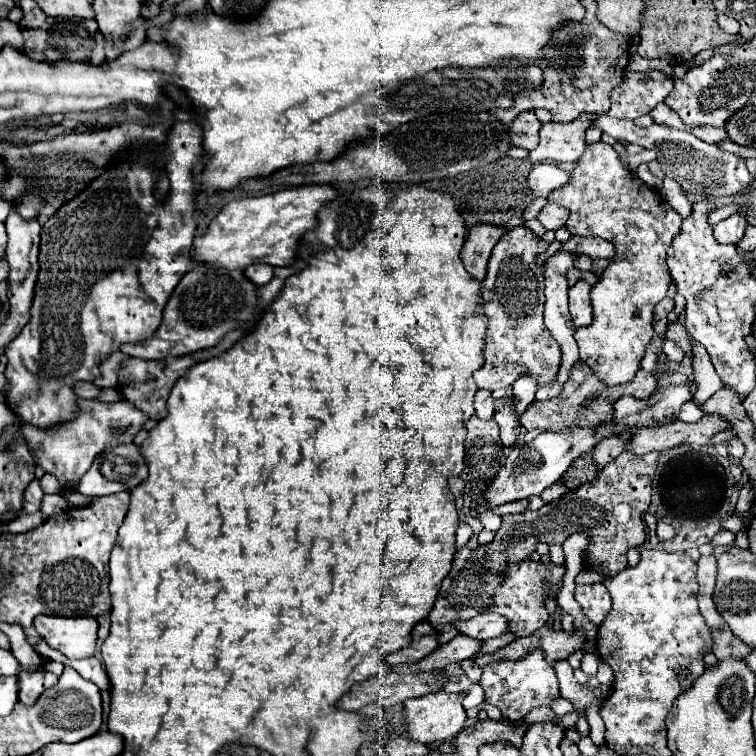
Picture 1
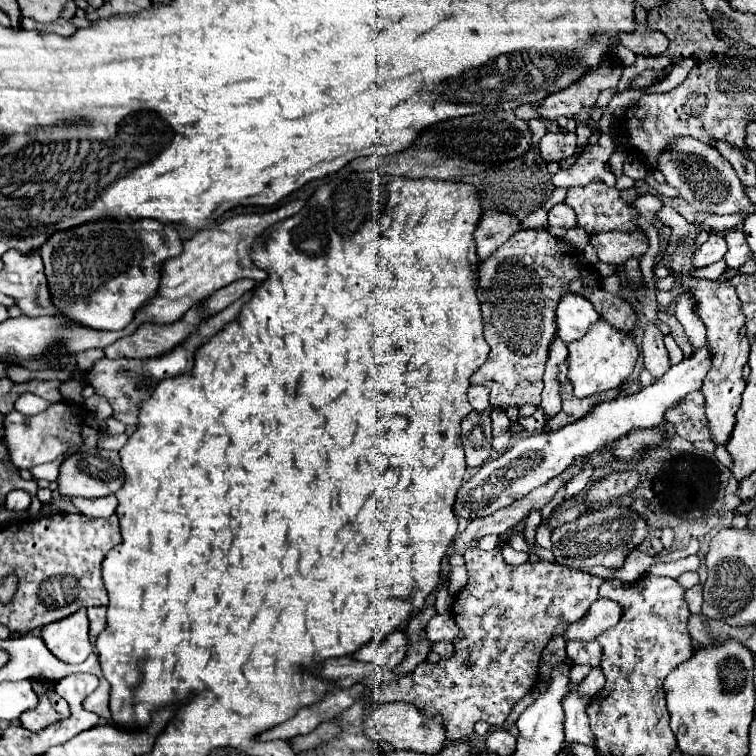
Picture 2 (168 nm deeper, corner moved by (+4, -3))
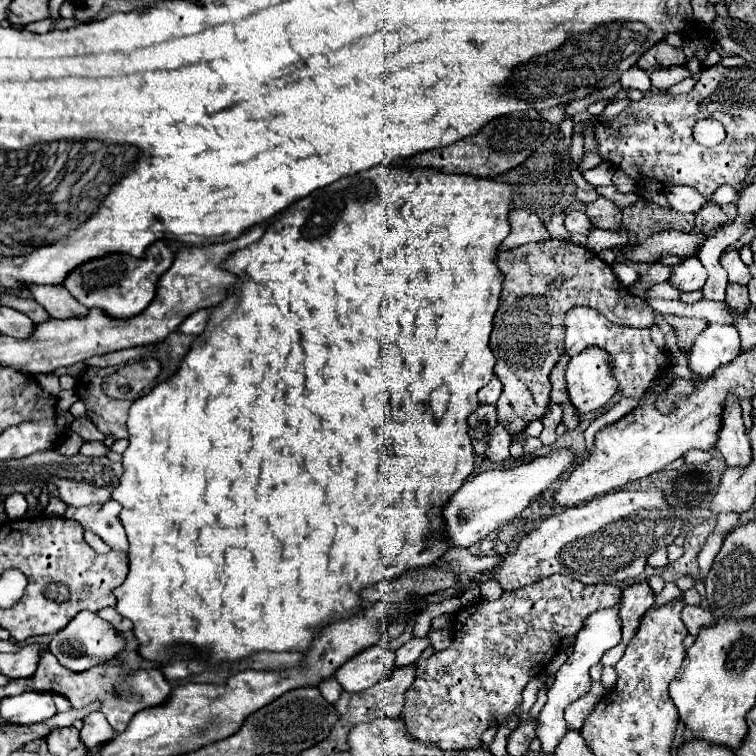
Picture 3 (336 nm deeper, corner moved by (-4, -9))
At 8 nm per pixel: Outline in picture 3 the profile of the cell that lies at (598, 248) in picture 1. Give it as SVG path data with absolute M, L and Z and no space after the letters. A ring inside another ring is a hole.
M663 230L649 236L645 242L637 246L623 246L623 256L627 262L637 264L653 264L663 256L695 256L701 246L703 234L685 234L675 230Z

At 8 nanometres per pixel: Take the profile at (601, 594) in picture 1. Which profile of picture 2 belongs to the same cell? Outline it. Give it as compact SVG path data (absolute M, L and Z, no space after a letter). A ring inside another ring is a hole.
M481 548L469 550L465 554L469 582L467 586L455 596L453 602L453 618L457 622L461 638L453 642L455 652L451 658L441 658L439 664L421 662L413 674L399 678L397 682L383 682L381 684L381 702L409 702L413 704L425 718L443 718L447 740L465 740L473 734L475 722L483 720L495 728L501 728L507 720L509 710L521 700L537 682L541 652L551 640L553 628L559 622L575 622L583 618L589 606L599 598L599 586L603 578L591 576L581 570L565 568L555 562L527 562L521 566L505 564L501 550L495 548L491 552L483 552Z

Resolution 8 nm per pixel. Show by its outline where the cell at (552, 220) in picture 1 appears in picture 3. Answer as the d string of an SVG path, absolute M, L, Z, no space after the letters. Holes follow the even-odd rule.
M569 212L565 216L565 228L571 234L589 234L593 226L591 226L591 222L589 222L585 212Z

